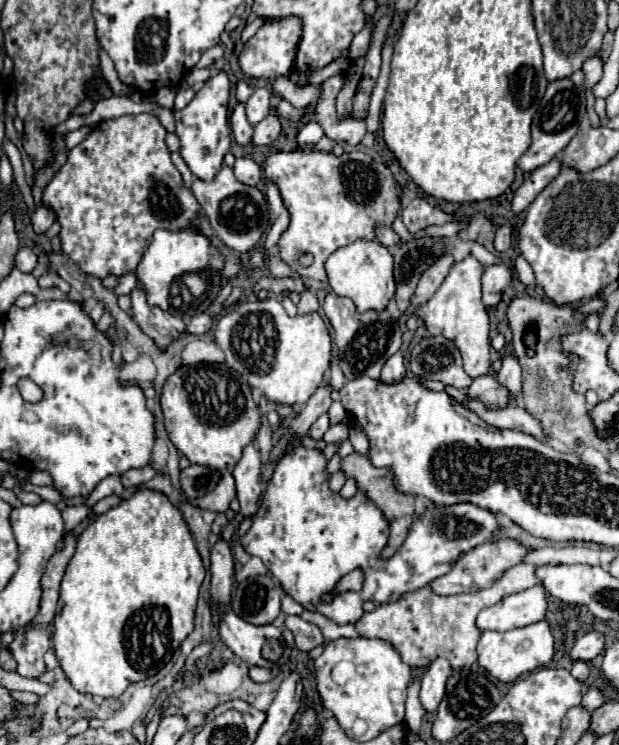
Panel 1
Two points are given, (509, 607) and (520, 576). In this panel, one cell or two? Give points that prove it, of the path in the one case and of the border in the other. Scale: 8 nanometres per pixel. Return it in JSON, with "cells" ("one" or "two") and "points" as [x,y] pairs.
{"cells":"two","points":[[482,633],[476,626],[476,618],[484,608],[497,604],[506,596],[523,592],[528,590],[528,588],[543,586]]}

